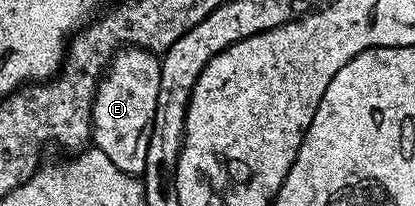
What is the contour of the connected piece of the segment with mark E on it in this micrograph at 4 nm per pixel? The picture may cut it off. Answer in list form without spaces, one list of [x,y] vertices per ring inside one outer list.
[[[132,46],[122,47],[98,79],[97,92],[93,95],[92,143],[99,150],[103,150],[103,154],[107,154],[107,158],[111,158],[111,162],[115,162],[115,166],[119,166],[119,170],[136,177],[141,175],[143,162],[147,162],[147,142],[151,142],[155,101],[159,98],[160,69],[160,59],[154,53]]]

